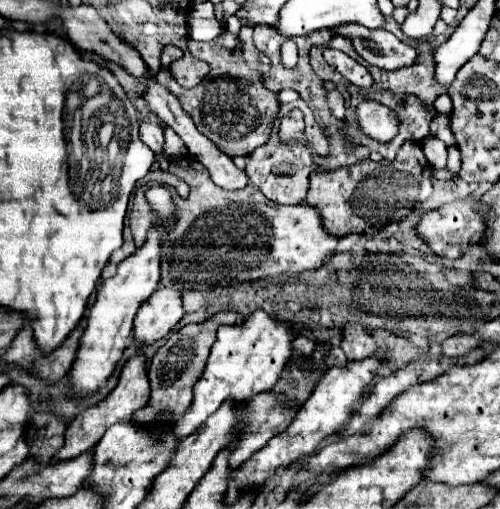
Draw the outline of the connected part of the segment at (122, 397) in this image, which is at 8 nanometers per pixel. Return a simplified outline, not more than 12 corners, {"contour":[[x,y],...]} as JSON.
{"contour":[[141,354],[105,400],[69,424],[53,464],[89,452],[149,400]]}

